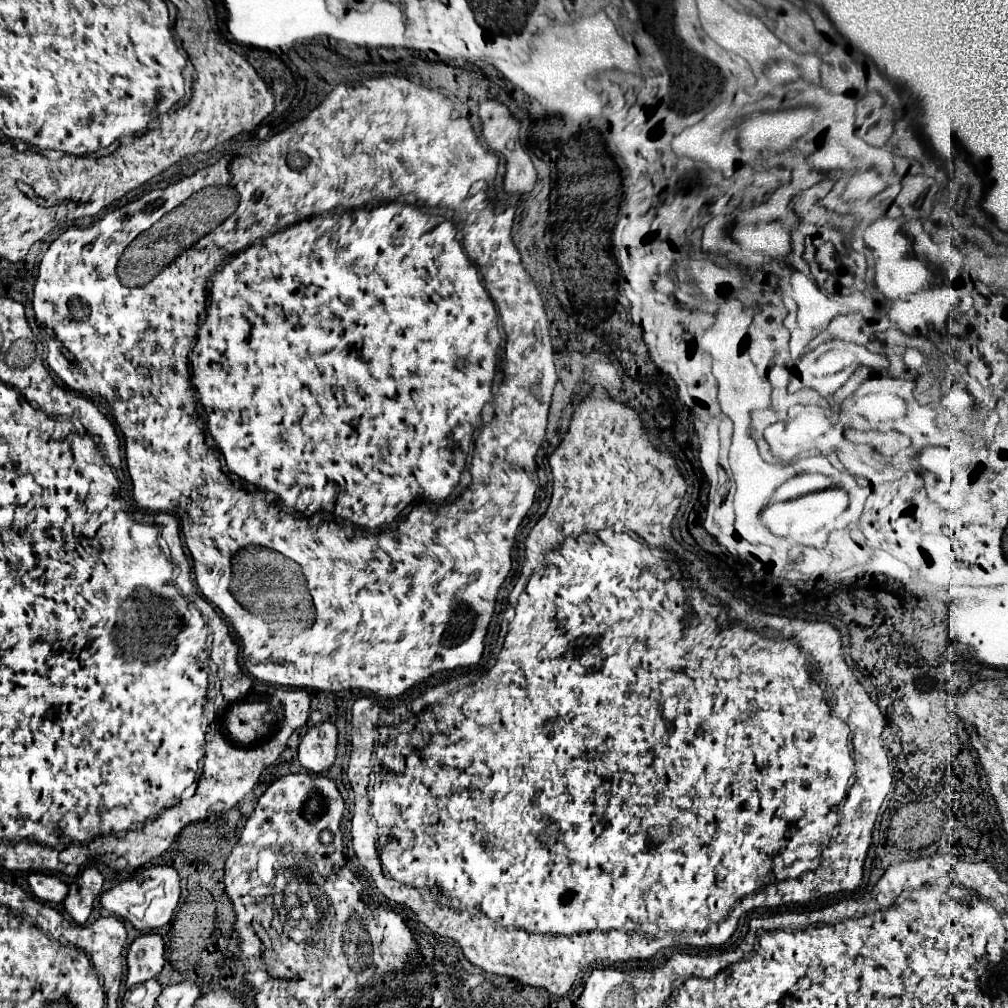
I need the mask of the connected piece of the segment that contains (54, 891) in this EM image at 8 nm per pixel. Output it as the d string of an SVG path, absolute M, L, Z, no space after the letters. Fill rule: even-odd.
M31 872L29 878L27 878L27 882L29 882L31 892L33 892L39 900L43 900L43 902L53 902L53 904L57 904L57 902L63 902L63 898L65 898L65 894L67 894L67 884L61 882L61 880L55 878L55 876L49 876L49 874Z

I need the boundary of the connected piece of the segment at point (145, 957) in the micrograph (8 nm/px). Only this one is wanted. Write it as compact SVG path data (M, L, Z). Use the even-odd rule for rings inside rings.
M145 934L133 940L127 950L127 988L155 978L163 964L163 940L157 934Z

